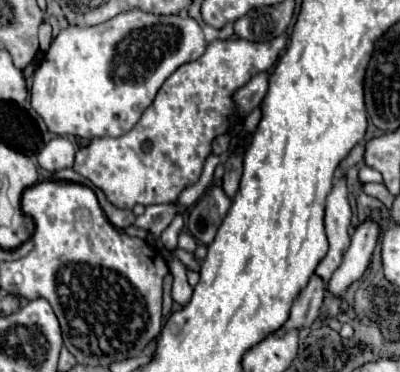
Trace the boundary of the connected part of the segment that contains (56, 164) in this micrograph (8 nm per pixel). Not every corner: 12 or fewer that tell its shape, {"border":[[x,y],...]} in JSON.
{"border":[[54,137],[38,155],[46,171],[74,165],[74,145]]}

